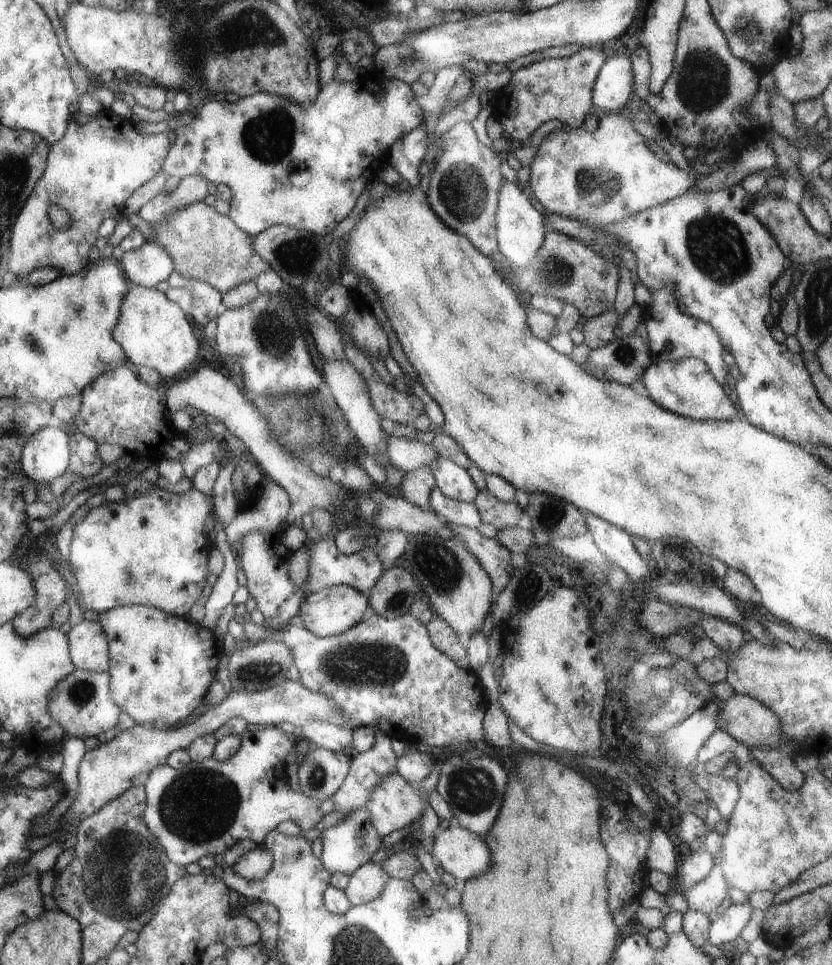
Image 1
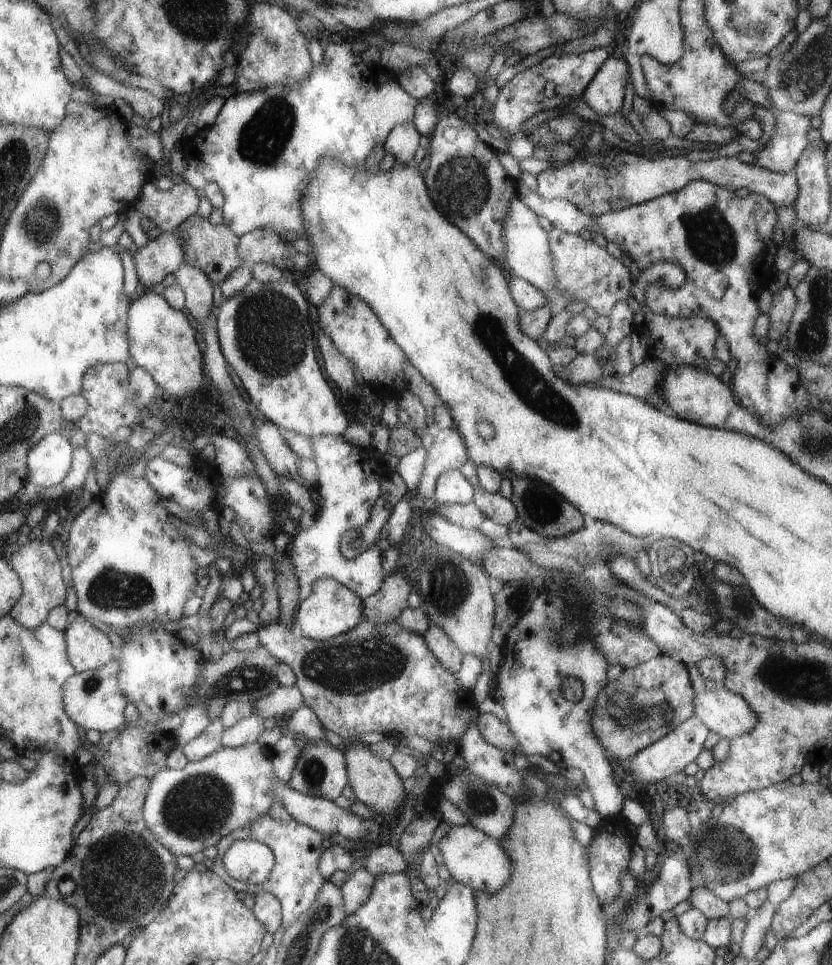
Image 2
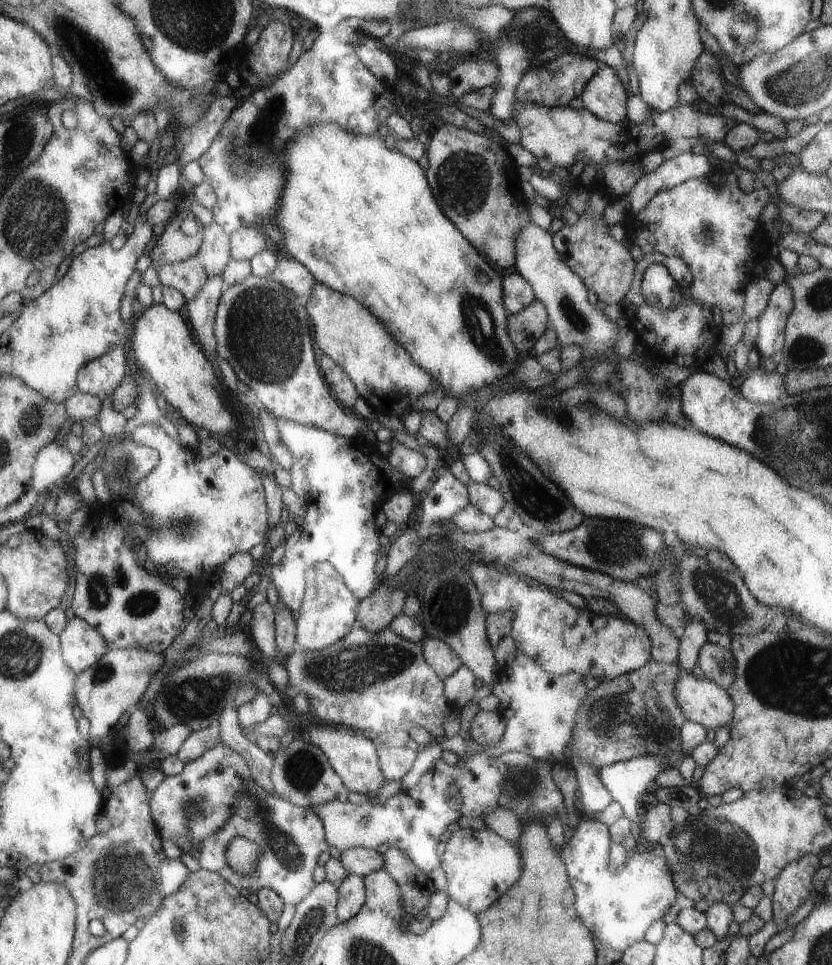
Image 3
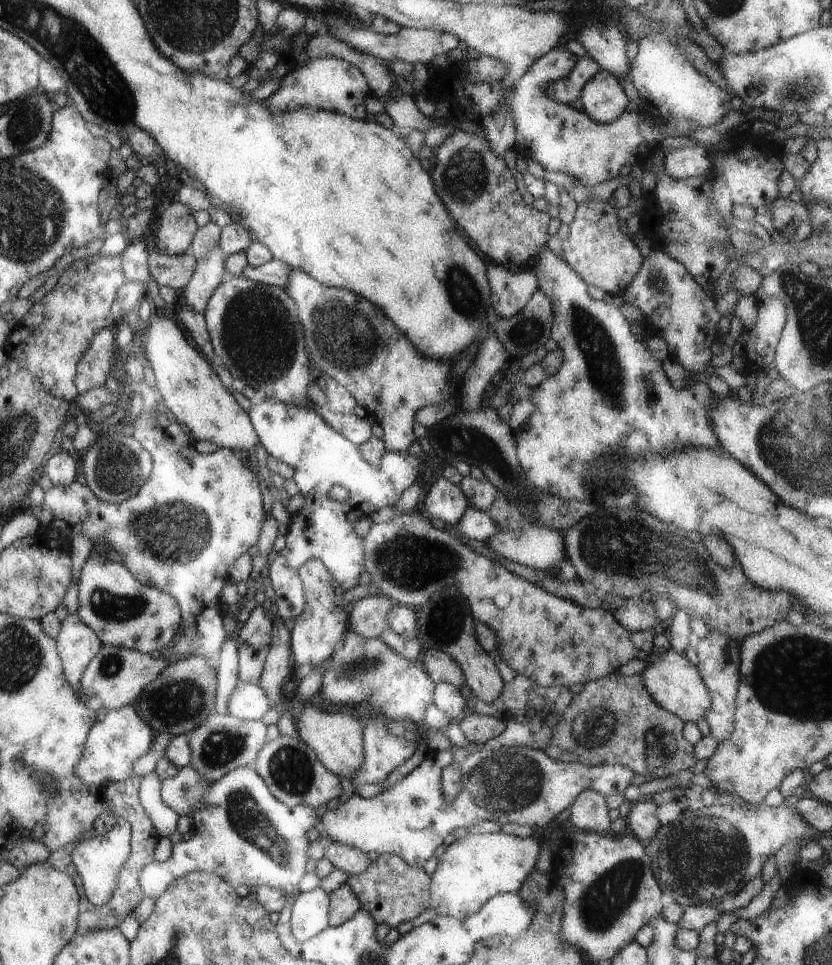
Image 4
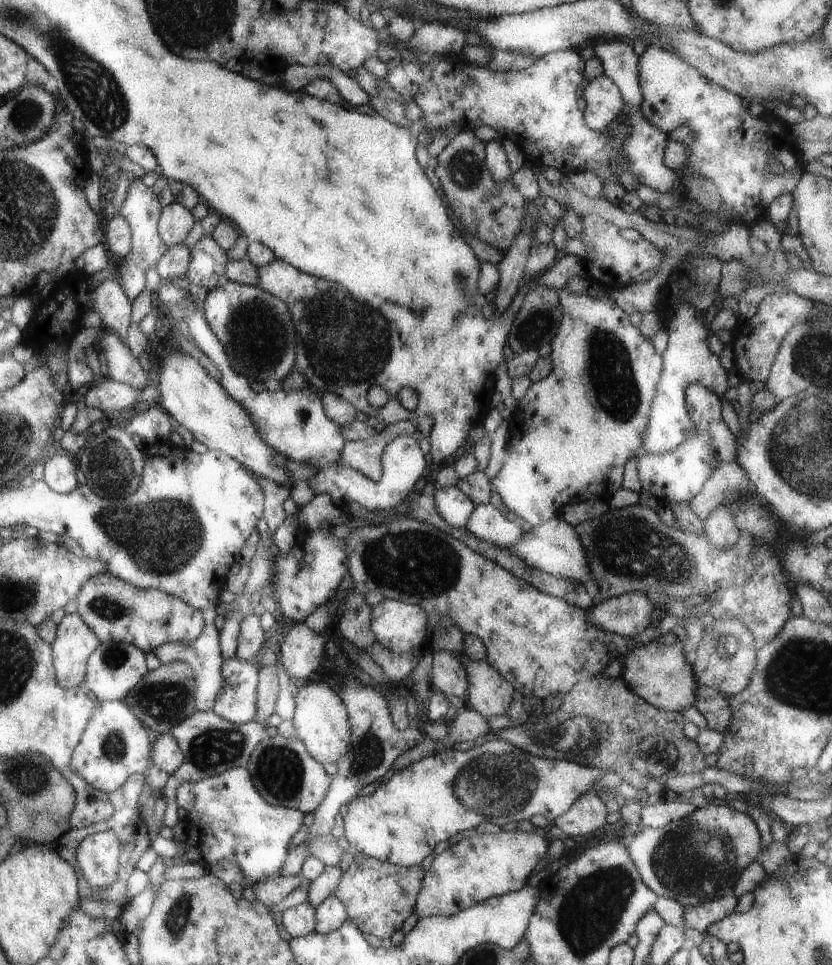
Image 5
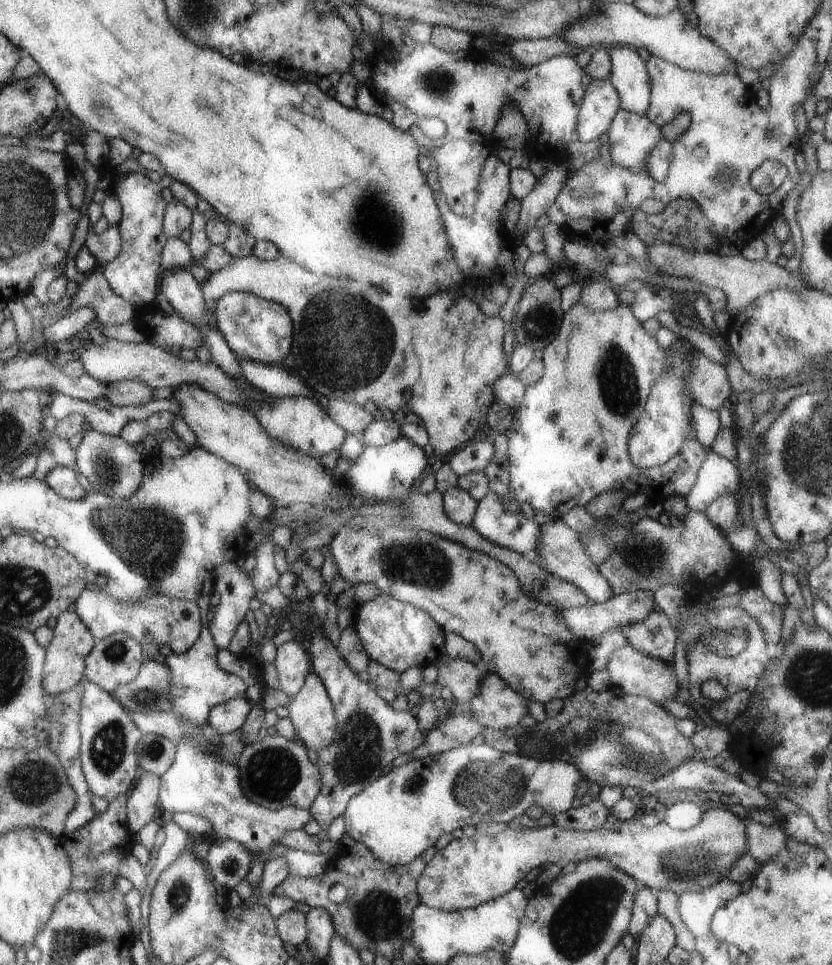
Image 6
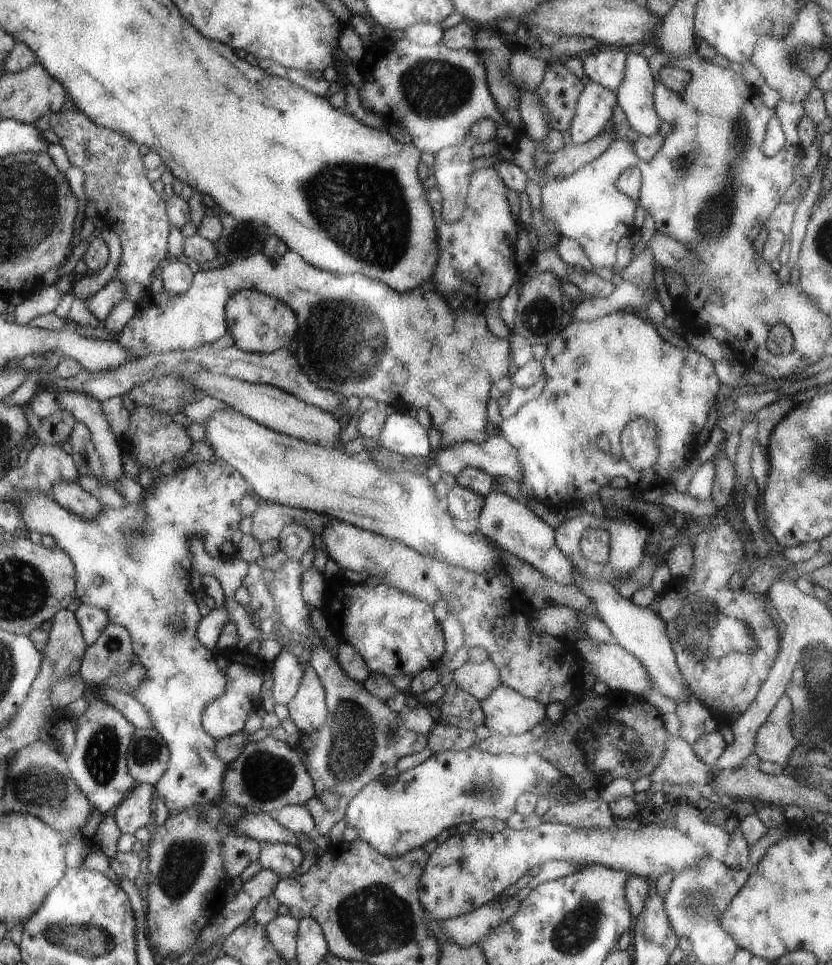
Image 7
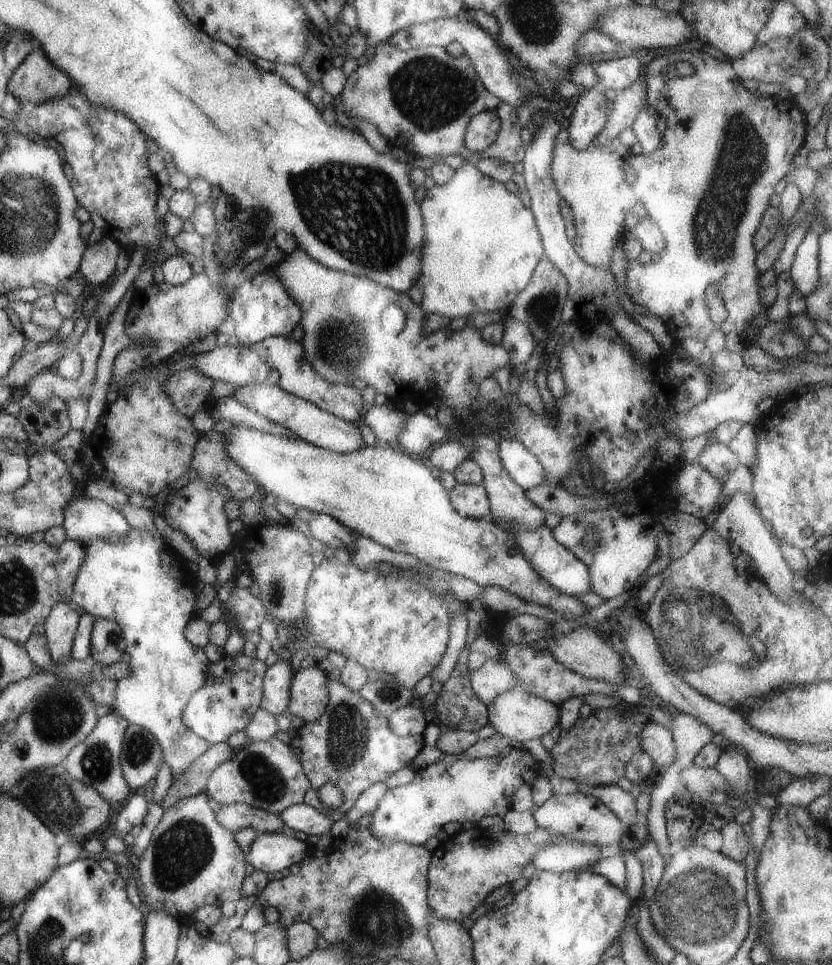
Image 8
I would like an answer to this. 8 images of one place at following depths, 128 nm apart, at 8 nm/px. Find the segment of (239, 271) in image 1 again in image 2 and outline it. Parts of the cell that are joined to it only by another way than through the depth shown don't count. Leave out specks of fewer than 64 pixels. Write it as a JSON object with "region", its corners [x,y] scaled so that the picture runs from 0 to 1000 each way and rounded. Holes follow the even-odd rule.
{"region":[[[232,221],[227,226],[216,230],[209,240],[216,245],[220,258],[219,273],[240,278],[249,288],[263,296],[287,275],[291,267],[284,262],[286,245],[280,242],[267,230],[254,232],[250,226],[243,226]]]}

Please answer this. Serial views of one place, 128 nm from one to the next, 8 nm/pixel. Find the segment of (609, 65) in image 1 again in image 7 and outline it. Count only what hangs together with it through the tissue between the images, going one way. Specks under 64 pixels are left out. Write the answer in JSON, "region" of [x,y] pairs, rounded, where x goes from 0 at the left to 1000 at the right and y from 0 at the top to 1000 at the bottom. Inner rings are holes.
{"region":[[[706,85],[692,104],[680,145],[697,150],[718,141],[733,128],[740,106],[739,94]]]}

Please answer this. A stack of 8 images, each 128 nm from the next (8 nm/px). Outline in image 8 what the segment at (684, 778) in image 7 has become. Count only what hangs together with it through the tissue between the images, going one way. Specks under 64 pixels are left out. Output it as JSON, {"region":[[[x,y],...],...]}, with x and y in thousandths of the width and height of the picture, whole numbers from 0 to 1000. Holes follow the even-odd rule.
{"region":[[[775,749],[768,756],[768,773],[780,782],[785,798],[792,803],[809,792],[813,784],[805,756],[785,749]]]}

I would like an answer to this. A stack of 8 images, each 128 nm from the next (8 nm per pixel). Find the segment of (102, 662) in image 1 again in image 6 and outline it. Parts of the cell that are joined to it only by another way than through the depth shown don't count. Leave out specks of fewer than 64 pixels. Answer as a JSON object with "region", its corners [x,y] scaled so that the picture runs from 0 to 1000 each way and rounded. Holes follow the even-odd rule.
{"region":[[[81,632],[67,638],[67,647],[63,652],[61,663],[55,667],[54,684],[50,692],[50,712],[56,719],[77,718],[95,707],[100,707],[101,682],[112,672],[114,664],[100,649],[89,634]]]}

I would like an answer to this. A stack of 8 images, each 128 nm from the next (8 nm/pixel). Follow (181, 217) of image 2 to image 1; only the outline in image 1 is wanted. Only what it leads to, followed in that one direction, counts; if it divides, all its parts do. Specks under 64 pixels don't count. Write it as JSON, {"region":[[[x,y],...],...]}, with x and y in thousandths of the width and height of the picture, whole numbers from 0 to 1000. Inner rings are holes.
{"region":[[[238,180],[227,181],[215,185],[215,190],[206,199],[184,203],[181,207],[172,211],[162,221],[169,228],[179,232],[195,229],[204,220],[215,215],[243,208],[252,199],[254,190]]]}

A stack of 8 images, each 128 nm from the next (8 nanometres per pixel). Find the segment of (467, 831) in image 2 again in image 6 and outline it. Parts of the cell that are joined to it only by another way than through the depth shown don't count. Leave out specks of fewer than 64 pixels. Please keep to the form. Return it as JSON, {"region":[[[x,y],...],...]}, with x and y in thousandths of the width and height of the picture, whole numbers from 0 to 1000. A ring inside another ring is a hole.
{"region":[[[850,838],[840,852],[826,860],[809,860],[799,854],[774,857],[766,847],[743,851],[739,856],[722,856],[709,861],[683,861],[672,855],[663,854],[645,859],[607,858],[595,866],[581,866],[571,862],[561,868],[542,870],[532,881],[525,881],[520,889],[511,894],[501,911],[501,928],[504,935],[519,942],[532,945],[553,944],[569,941],[575,937],[593,933],[617,920],[626,910],[639,899],[653,898],[657,895],[669,895],[669,891],[690,893],[702,889],[720,888],[731,891],[737,897],[762,910],[766,915],[787,921],[802,921],[813,927],[820,924],[841,925],[849,920],[862,916],[871,910],[877,897],[897,883],[897,864],[894,863],[894,849],[879,840],[867,838]]]}

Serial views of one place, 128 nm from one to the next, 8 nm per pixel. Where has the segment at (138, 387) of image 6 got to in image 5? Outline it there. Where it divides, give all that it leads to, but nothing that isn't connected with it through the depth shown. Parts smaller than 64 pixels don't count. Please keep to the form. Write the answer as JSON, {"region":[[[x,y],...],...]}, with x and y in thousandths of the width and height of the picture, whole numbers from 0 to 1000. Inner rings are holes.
{"region":[[[125,391],[115,393],[106,401],[100,419],[108,423],[120,424],[131,430],[161,420],[167,407],[167,403],[155,398]]]}

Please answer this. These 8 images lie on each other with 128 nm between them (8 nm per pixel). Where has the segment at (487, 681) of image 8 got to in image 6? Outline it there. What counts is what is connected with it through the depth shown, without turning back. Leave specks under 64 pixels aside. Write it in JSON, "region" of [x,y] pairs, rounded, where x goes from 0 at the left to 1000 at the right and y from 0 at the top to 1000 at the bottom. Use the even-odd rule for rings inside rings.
{"region":[[[537,678],[524,684],[524,710],[540,713],[549,728],[561,728],[575,716],[581,695],[567,686]]]}

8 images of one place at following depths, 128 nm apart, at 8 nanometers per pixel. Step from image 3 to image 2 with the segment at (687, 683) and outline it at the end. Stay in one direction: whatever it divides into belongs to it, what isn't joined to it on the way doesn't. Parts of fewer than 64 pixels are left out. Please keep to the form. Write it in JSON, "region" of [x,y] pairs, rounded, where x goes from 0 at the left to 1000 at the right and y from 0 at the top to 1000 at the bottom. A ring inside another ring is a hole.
{"region":[[[868,710],[862,715],[834,718],[833,730],[832,740],[867,766],[898,761],[911,747],[901,728]]]}

